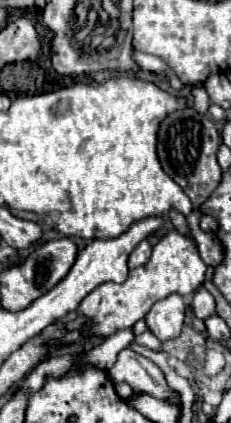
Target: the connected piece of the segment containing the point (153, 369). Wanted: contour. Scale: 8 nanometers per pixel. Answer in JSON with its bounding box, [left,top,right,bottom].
[109,348,179,404]

